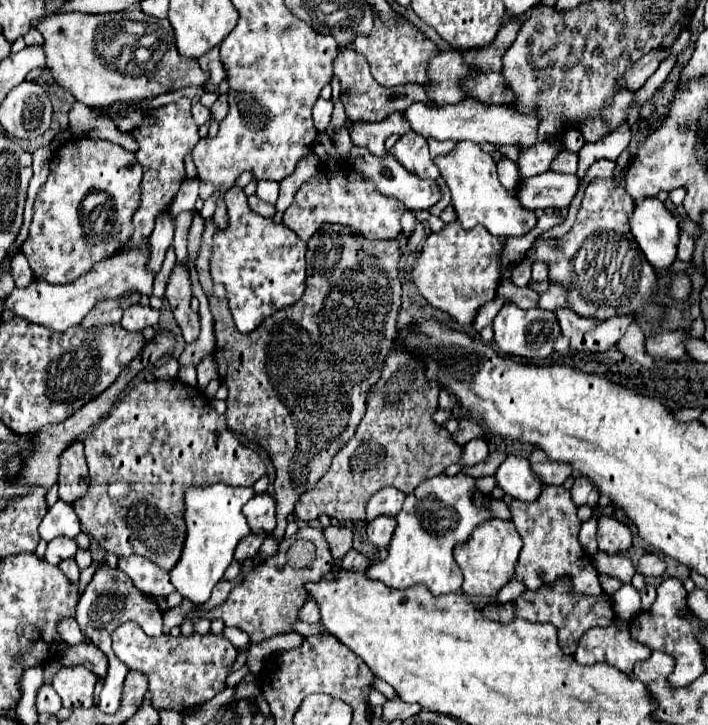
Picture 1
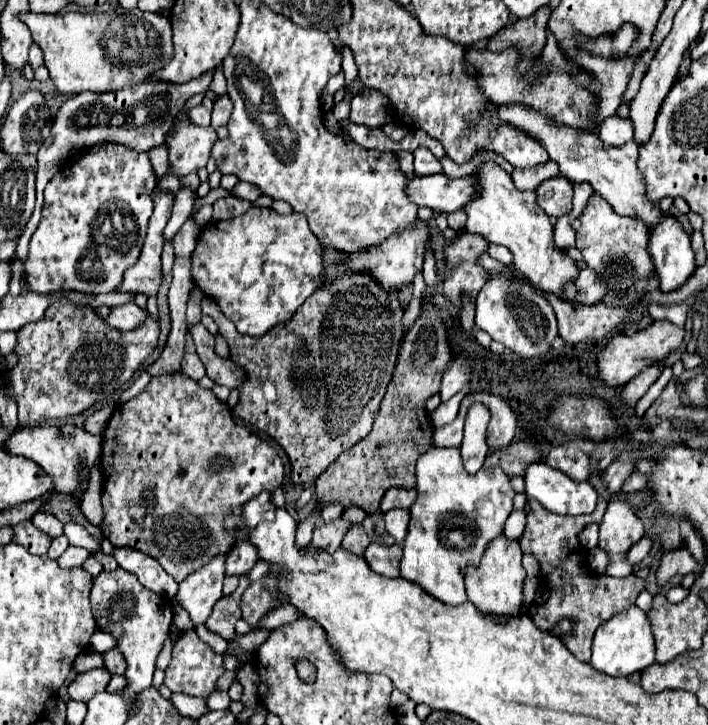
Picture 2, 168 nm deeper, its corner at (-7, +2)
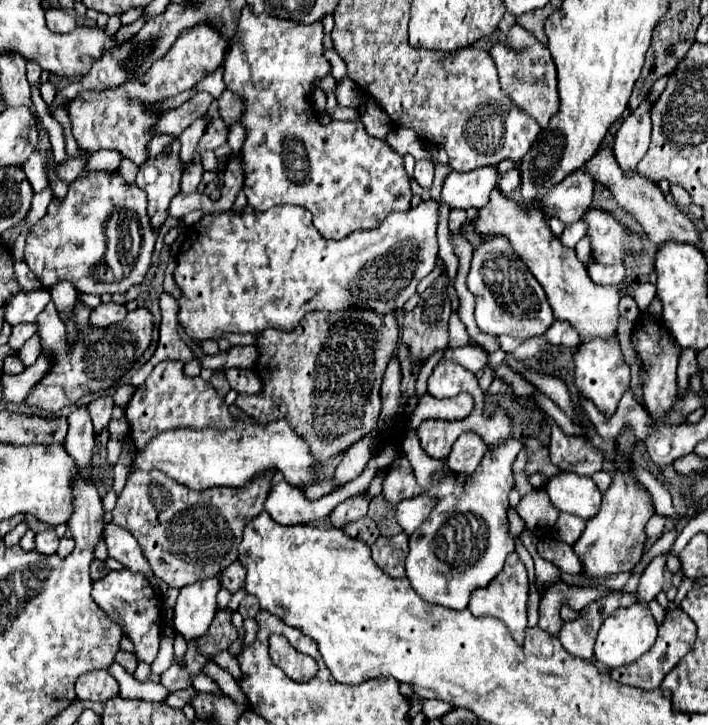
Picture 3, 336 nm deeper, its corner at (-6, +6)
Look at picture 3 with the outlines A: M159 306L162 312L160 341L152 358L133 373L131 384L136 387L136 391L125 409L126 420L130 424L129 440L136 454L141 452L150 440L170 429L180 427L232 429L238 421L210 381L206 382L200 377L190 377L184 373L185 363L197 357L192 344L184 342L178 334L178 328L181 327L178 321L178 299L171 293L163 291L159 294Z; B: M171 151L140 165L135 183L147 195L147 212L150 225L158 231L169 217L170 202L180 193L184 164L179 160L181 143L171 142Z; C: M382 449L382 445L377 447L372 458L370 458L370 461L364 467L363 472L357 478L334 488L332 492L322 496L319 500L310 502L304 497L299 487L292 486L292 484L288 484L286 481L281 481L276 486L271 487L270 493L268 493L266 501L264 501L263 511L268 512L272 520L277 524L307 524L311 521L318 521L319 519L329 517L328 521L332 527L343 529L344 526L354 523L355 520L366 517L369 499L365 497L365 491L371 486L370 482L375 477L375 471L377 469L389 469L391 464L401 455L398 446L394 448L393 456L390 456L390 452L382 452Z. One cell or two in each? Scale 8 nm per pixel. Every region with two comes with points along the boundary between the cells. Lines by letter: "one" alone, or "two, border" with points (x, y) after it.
A: two, border (185, 362), (178, 359), (160, 361), (136, 387)
B: one
C: two, border (364, 494), (359, 493), (338, 503), (329, 516)

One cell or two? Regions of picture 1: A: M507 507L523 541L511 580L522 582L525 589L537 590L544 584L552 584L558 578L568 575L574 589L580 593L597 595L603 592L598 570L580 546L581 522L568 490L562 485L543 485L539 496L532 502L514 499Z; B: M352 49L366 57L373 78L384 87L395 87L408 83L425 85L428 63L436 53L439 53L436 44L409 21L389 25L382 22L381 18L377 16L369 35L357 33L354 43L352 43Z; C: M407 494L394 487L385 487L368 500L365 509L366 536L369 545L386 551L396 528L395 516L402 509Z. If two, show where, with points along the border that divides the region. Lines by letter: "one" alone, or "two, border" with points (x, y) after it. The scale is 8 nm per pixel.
A: one
B: one
C: two, border (394, 516), (376, 516), (367, 523)

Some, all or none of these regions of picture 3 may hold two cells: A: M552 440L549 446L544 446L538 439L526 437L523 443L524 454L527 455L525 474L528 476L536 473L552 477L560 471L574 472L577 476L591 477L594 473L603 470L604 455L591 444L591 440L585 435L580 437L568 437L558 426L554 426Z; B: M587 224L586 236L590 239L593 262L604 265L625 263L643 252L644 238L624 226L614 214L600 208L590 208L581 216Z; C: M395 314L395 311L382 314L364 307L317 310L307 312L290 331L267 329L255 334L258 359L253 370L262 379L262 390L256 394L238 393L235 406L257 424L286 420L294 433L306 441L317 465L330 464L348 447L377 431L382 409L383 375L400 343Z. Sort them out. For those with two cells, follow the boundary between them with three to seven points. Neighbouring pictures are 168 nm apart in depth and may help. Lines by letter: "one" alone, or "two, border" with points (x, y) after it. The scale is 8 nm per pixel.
A: two, border (548, 446), (549, 459), (560, 470)
B: one
C: one

